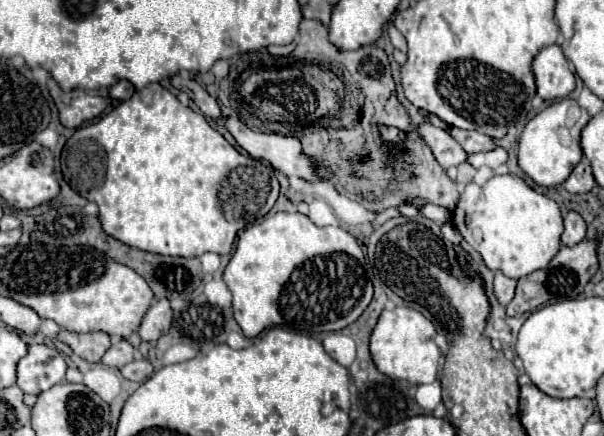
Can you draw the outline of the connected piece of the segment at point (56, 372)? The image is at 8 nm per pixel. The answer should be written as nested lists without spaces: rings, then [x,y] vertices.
[[[29,345],[29,353],[17,365],[17,385],[23,393],[43,393],[65,379],[67,363],[55,347]]]

